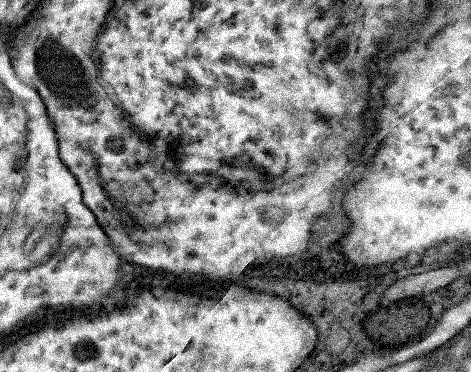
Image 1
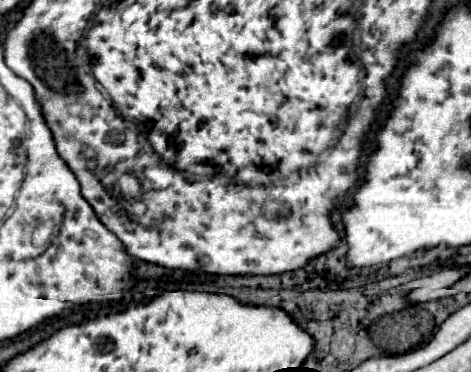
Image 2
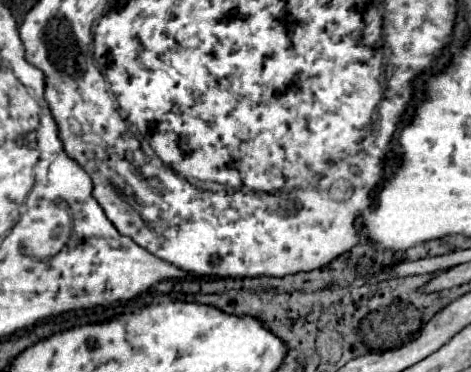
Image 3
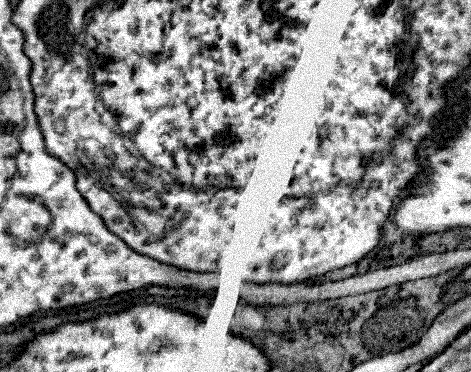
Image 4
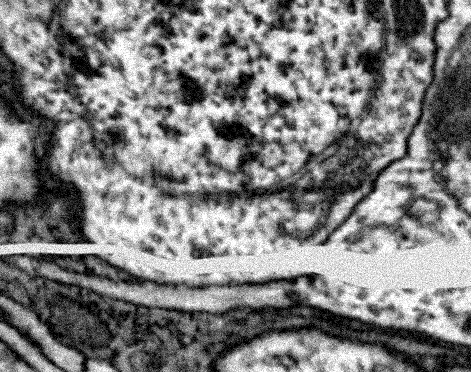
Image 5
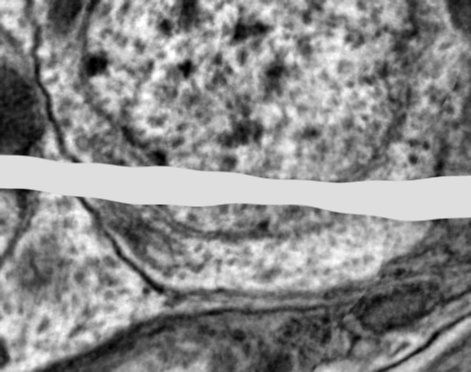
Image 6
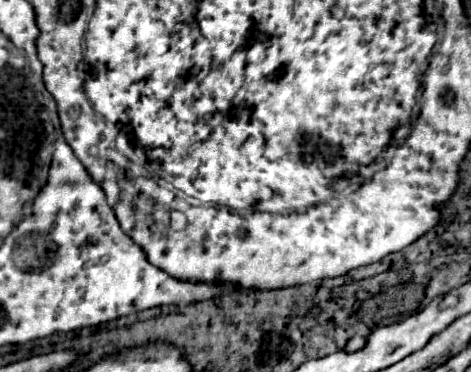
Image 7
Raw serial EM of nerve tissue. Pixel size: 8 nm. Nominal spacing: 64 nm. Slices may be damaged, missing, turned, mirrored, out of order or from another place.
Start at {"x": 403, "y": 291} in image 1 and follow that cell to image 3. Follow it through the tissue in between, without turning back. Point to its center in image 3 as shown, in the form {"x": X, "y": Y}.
{"x": 464, "y": 274}

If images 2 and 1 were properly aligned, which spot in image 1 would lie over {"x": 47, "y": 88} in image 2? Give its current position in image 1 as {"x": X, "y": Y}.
{"x": 52, "y": 89}

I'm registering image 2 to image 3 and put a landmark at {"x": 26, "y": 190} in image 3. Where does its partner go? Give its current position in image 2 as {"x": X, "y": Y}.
{"x": 17, "y": 191}

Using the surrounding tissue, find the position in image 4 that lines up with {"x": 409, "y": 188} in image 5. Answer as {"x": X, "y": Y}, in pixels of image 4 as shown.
{"x": 43, "y": 193}

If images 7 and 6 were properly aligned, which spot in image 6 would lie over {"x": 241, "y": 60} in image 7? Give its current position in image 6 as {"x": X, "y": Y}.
{"x": 237, "y": 52}

